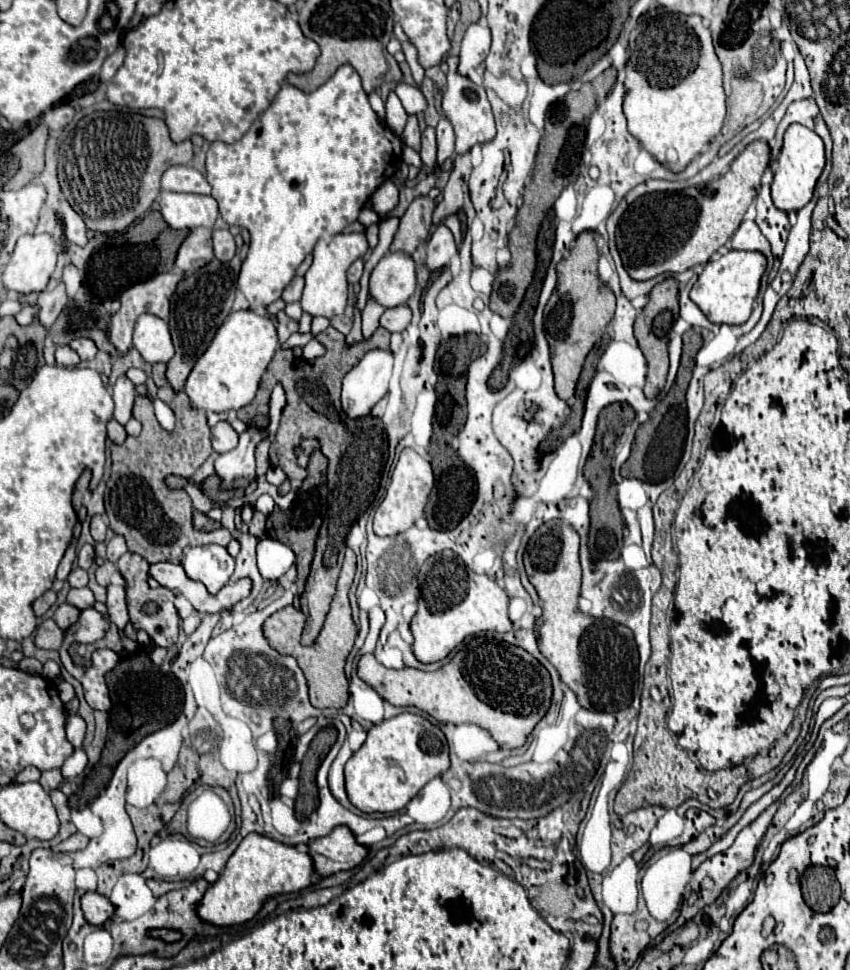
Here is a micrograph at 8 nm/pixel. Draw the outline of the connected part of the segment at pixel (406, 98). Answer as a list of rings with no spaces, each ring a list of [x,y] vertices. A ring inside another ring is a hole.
[[[398,82],[394,92],[402,100],[404,110],[408,114],[420,114],[422,110],[426,110],[426,98],[424,98],[424,94],[416,86],[410,86],[406,82]]]

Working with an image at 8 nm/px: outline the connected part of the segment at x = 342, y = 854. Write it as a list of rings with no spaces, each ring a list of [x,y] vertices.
[[[336,826],[328,836],[316,838],[308,848],[308,854],[314,858],[314,868],[322,876],[360,866],[368,852],[366,846],[356,842],[348,826]]]

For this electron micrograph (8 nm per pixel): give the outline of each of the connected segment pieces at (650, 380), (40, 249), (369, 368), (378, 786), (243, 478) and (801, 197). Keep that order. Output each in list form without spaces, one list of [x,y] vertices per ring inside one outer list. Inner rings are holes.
[[[668,278],[668,280],[660,282],[652,288],[652,292],[648,294],[648,304],[642,308],[642,312],[634,324],[634,336],[636,336],[638,346],[644,352],[644,358],[648,362],[648,376],[646,376],[646,386],[644,386],[646,398],[656,398],[666,384],[666,374],[668,374],[668,338],[666,338],[666,332],[668,332],[668,326],[676,314],[678,314],[678,282]]]
[[[50,234],[22,236],[14,254],[2,272],[2,284],[10,292],[32,294],[42,292],[56,268],[56,246]]]
[[[370,350],[342,382],[342,408],[352,418],[370,414],[374,404],[388,392],[394,354],[390,350]]]
[[[398,714],[368,730],[368,738],[344,766],[348,800],[366,814],[402,810],[430,778],[450,768],[448,742],[438,726],[418,714]]]
[[[248,428],[240,434],[240,444],[218,456],[214,468],[216,474],[222,478],[222,488],[246,488],[256,478],[256,464],[254,464],[254,448],[262,440],[262,432],[258,428]]]
[[[790,124],[788,130],[784,132],[784,144],[776,160],[776,170],[774,170],[774,180],[772,180],[774,206],[784,212],[796,212],[802,206],[806,206],[812,198],[816,180],[820,178],[824,170],[824,162],[826,160],[824,160],[822,138],[802,124]]]

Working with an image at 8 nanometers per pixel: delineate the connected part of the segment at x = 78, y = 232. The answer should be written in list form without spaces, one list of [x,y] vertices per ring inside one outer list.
[[[62,198],[60,200],[60,216],[62,216],[62,224],[64,224],[64,236],[78,244],[78,246],[84,246],[88,242],[88,236],[86,236],[86,224],[84,220],[72,210],[72,206]]]

